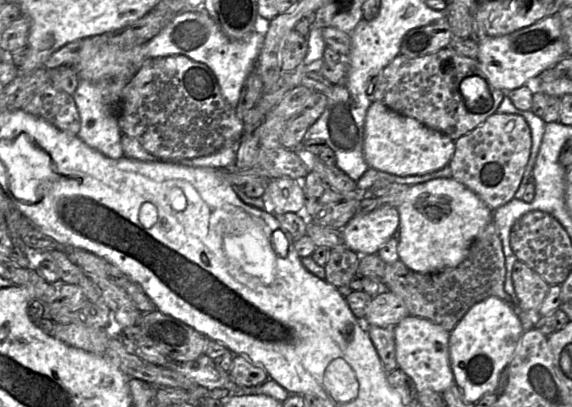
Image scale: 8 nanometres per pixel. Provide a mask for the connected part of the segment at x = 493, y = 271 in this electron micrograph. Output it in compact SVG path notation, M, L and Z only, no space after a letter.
M491 221L474 240L467 257L458 266L422 274L409 269L399 259L386 265L384 286L403 300L410 315L428 319L451 332L478 302L491 296L510 302L509 295L504 291L505 276L502 242L494 221Z

